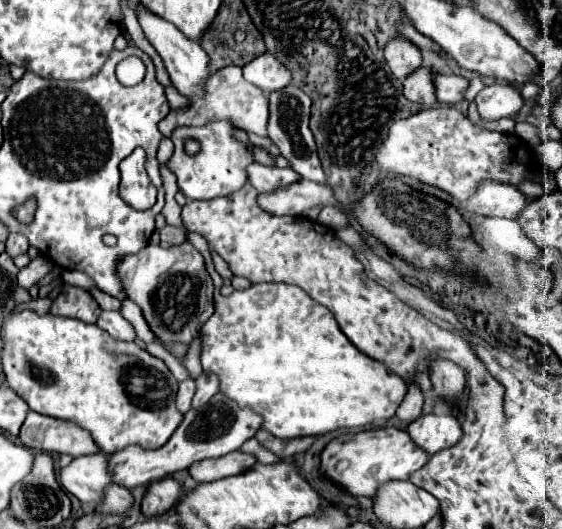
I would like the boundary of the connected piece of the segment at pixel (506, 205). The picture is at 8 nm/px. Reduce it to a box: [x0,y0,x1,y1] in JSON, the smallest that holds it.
[469,182,529,218]

